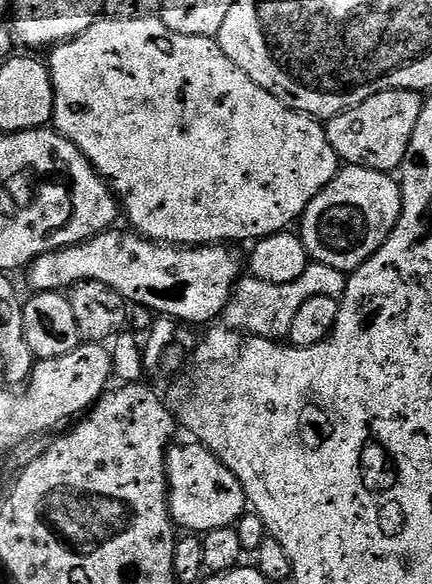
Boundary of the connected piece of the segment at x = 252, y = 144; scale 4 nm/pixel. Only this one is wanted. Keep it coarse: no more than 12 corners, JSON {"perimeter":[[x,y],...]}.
{"perimeter":[[94,21],[53,127],[129,227],[285,232],[338,172],[209,36]]}

